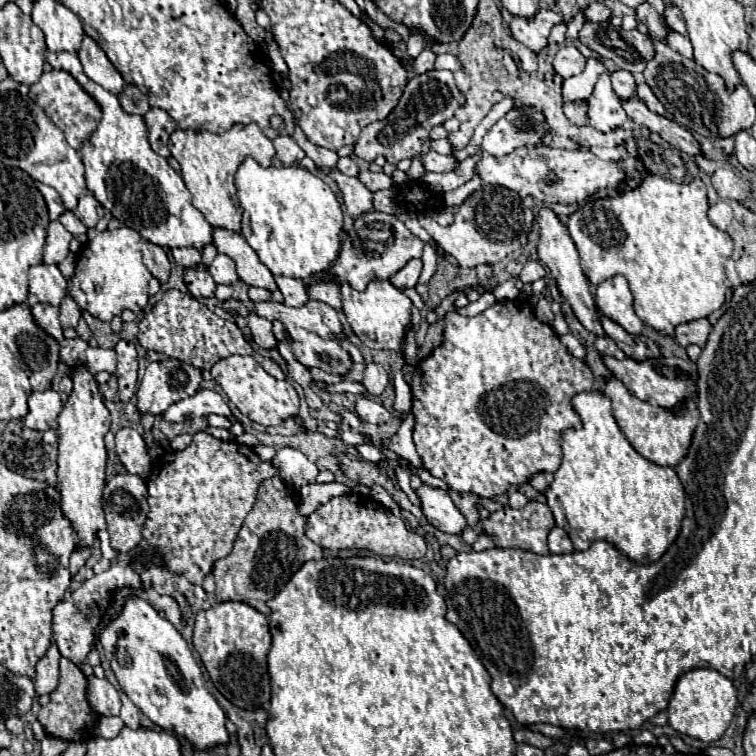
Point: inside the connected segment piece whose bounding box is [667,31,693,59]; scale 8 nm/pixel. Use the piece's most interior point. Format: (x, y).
(678, 42)

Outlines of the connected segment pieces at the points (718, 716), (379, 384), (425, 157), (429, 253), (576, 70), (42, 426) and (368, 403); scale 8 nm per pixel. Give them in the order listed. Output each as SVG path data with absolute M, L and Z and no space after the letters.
M691 669L679 677L673 689L673 695L667 707L669 725L683 735L689 735L705 743L713 743L729 727L735 707L737 707L735 685L725 675L721 675L715 669Z
M367 363L365 365L365 377L363 377L363 385L371 395L381 395L383 389L389 383L389 373L383 365L379 363Z
M435 151L419 155L425 171L453 171L457 167L457 161L451 155L439 155Z
M423 242L423 244L423 253L421 257L423 261L423 269L418 284L427 285L435 272L438 255L435 248L429 243Z
M567 43L565 47L561 47L561 49L557 51L555 61L553 61L553 67L555 67L555 71L557 71L563 79L567 79L567 77L579 75L579 73L583 71L583 67L585 67L585 61L587 61L587 59L585 59L571 43Z
M47 389L43 393L29 395L29 413L23 419L25 427L35 431L57 429L57 415L61 413L61 397L57 391Z
M363 395L357 397L355 411L357 411L359 419L367 421L367 423L385 423L389 419L389 411L381 403L375 403Z

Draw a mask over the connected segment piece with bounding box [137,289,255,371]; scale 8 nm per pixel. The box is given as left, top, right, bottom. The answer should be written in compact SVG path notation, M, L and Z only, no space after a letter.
M167 289L161 301L157 301L151 311L143 313L139 321L137 339L141 347L149 351L165 353L173 359L187 361L199 367L201 371L209 371L217 361L229 355L255 355L251 345L245 341L241 329L233 321L217 317L193 295L181 293L177 289Z

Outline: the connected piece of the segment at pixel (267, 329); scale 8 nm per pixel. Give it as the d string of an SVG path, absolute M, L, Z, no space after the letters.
M251 315L249 319L249 329L253 335L253 341L261 347L261 349L275 349L277 347L277 339L273 335L273 323L259 317L259 315Z

